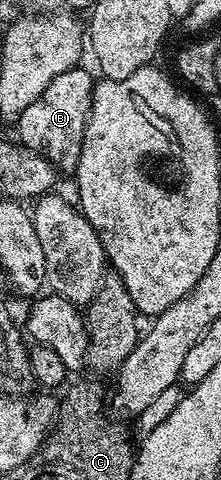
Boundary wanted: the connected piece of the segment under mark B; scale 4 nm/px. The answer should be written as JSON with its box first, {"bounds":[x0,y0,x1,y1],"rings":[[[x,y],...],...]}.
{"bounds":[18,65,94,173],"rings":[[[77,65],[62,73],[61,76],[54,78],[50,85],[46,86],[42,95],[38,97],[32,105],[28,105],[25,111],[20,115],[18,129],[20,129],[19,142],[31,149],[34,153],[40,155],[46,161],[50,161],[56,166],[57,172],[68,173],[75,172],[78,165],[78,157],[82,153],[82,141],[86,133],[88,124],[88,114],[92,108],[92,89],[94,78],[88,71],[83,71],[83,66]]]}

